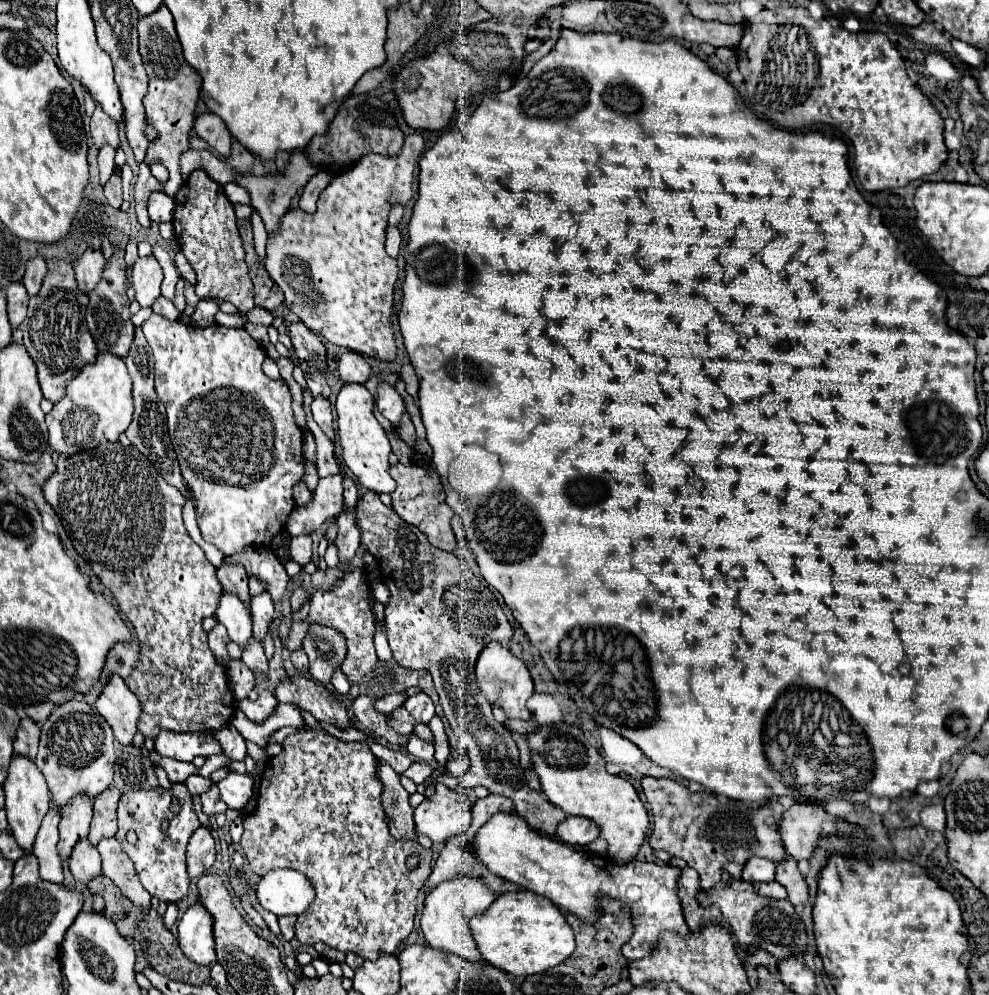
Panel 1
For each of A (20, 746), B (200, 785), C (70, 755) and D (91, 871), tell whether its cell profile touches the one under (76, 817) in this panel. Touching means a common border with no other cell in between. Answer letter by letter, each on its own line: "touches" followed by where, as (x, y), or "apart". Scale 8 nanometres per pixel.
A: apart
B: apart
C: touches (76, 795)
D: touches (73, 847)

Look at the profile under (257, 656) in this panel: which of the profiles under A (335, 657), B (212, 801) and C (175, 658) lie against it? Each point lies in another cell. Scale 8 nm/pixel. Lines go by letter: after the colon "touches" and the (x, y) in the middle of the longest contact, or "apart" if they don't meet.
A: apart
B: apart
C: apart

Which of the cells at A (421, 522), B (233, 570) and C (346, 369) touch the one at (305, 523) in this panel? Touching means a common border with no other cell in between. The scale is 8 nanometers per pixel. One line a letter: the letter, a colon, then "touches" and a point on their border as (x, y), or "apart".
A: apart
B: apart
C: apart

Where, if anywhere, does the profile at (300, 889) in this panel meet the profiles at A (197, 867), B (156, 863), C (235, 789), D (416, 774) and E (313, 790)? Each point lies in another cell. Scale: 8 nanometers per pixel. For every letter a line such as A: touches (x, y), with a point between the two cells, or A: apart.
A: apart
B: apart
C: apart
D: apart
E: touches (303, 875)

